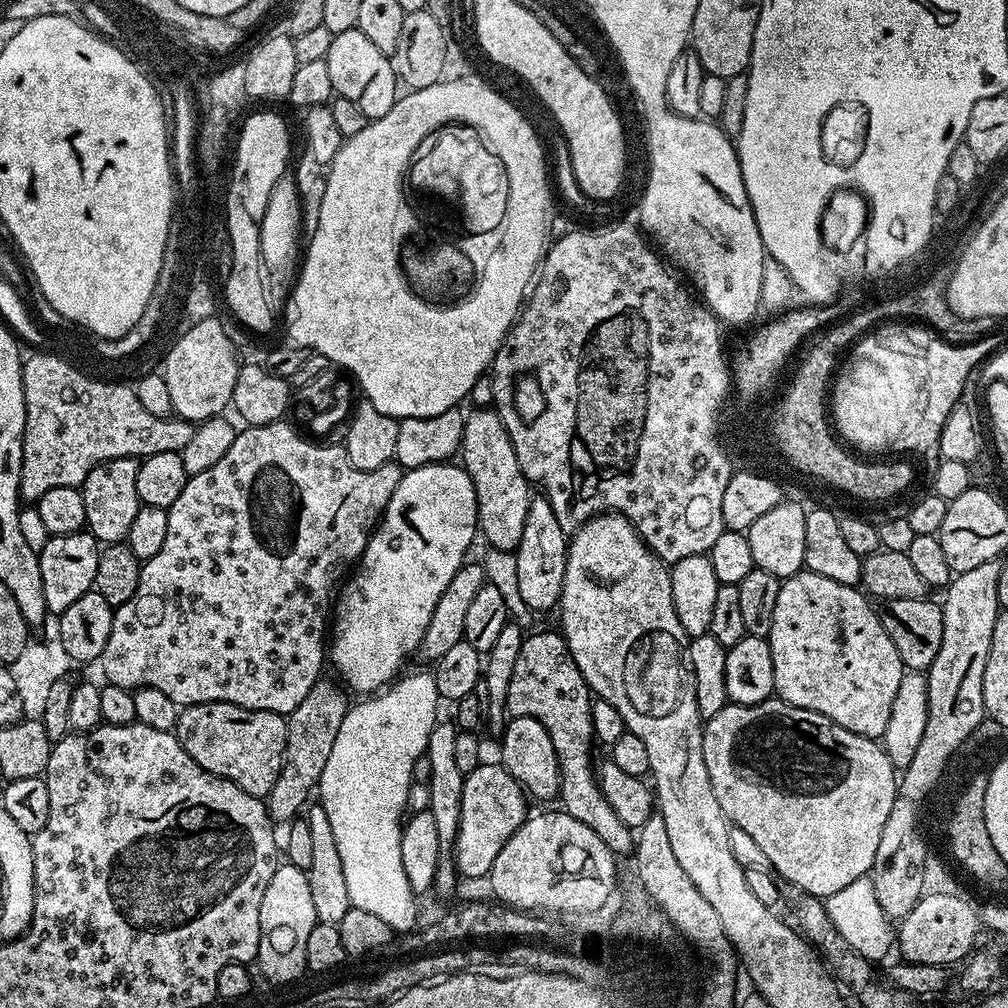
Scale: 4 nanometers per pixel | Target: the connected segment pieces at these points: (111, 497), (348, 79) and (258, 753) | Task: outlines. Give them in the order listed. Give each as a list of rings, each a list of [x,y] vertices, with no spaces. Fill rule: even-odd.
[[[133,457],[114,458],[94,466],[82,485],[86,502],[86,528],[101,545],[119,544],[127,541],[134,514],[140,509],[138,498],[139,463]]]
[[[355,27],[333,36],[326,59],[330,66],[332,90],[336,96],[350,98],[350,102],[355,102],[369,121],[382,118],[382,114],[390,114],[398,99],[396,69],[392,67],[389,56],[382,54],[382,50],[378,50],[378,46],[374,46],[366,34]]]
[[[226,702],[190,704],[180,709],[174,729],[178,742],[210,774],[232,780],[251,796],[267,797],[278,781],[286,750],[287,719],[279,712],[243,708]]]

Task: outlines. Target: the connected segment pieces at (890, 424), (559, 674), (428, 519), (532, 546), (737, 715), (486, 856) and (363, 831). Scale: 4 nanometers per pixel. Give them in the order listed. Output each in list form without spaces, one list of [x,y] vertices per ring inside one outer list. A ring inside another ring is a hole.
[[[888,322],[860,336],[860,338],[852,344],[850,351],[847,353],[846,358],[848,358],[848,361],[846,361],[845,364],[843,361],[843,363],[839,365],[838,371],[834,376],[834,383],[830,388],[830,416],[834,421],[834,428],[838,433],[839,439],[843,441],[845,445],[851,446],[853,449],[861,448],[861,450],[856,450],[864,454],[872,454],[868,452],[888,452],[884,454],[899,454],[904,458],[917,456],[920,460],[932,460],[931,462],[939,461],[942,426],[946,426],[946,418],[950,418],[950,410],[954,410],[954,406],[965,395],[964,387],[968,384],[968,375],[970,375],[972,371],[975,373],[977,369],[997,351],[998,345],[996,346],[995,338],[987,336],[988,335],[985,335],[983,338],[980,338],[985,338],[985,340],[980,340],[977,344],[947,344],[947,342],[944,341],[947,339],[945,339],[943,335],[937,334],[931,327],[917,326],[912,322]]]
[[[556,630],[535,632],[525,635],[521,642],[509,693],[506,695],[507,715],[534,718],[546,726],[546,734],[550,734],[550,742],[554,742],[560,763],[558,800],[564,803],[561,804],[563,811],[578,818],[578,822],[590,826],[590,830],[594,830],[594,834],[598,834],[598,838],[602,838],[602,842],[606,842],[614,854],[631,853],[634,848],[633,829],[626,827],[622,818],[614,814],[610,802],[606,802],[592,760],[593,693],[582,678],[582,670],[578,670],[578,662],[574,662],[574,654],[570,654],[570,646],[563,635]]]
[[[459,463],[427,464],[407,469],[401,475],[390,502],[384,508],[384,515],[368,537],[366,550],[347,577],[348,585],[339,589],[334,604],[336,629],[330,632],[330,664],[340,671],[339,679],[349,689],[364,692],[360,694],[375,693],[391,685],[401,675],[400,667],[411,656],[417,655],[426,626],[430,626],[430,614],[434,614],[437,596],[450,586],[452,573],[458,571],[464,558],[460,556],[466,555],[472,539],[477,539],[477,518],[474,482]]]
[[[543,494],[533,495],[530,510],[526,510],[526,527],[522,530],[522,542],[518,542],[515,556],[518,564],[518,592],[533,613],[548,612],[557,607],[562,594],[562,582],[566,574],[568,541],[564,528],[558,526],[554,510]]]
[[[769,698],[760,704],[725,704],[718,714],[707,717],[702,738],[702,758],[706,758],[706,774],[710,774],[710,786],[714,786],[714,798],[722,806],[722,814],[732,828],[741,828],[754,838],[754,843],[766,854],[771,871],[781,881],[789,880],[801,893],[817,898],[827,898],[846,890],[850,882],[863,880],[871,873],[874,854],[878,854],[878,841],[882,838],[882,826],[886,826],[886,817],[890,815],[890,806],[894,806],[898,787],[898,768],[884,751],[883,743],[871,736],[854,734],[818,714],[814,710],[802,710],[798,706],[786,703],[779,698]]]
[[[482,762],[473,772],[465,775],[458,834],[454,845],[456,870],[461,877],[469,876],[470,879],[476,880],[479,876],[487,877],[491,873],[494,858],[498,858],[498,850],[502,850],[502,846],[506,846],[506,842],[514,834],[514,830],[521,828],[525,820],[528,819],[530,815],[528,803],[530,800],[522,785],[499,762],[493,762],[493,764]]]
[[[431,671],[416,672],[413,676],[401,675],[379,694],[361,700],[364,700],[361,704],[353,703],[346,718],[342,718],[338,738],[334,738],[330,758],[318,783],[318,802],[326,810],[326,818],[330,818],[330,827],[334,830],[334,842],[338,842],[338,855],[342,858],[352,907],[382,918],[393,933],[401,934],[410,932],[418,924],[417,897],[406,878],[406,870],[402,870],[402,817],[408,804],[408,791],[414,785],[415,766],[428,751],[430,730],[438,723],[436,707],[441,707],[442,701],[436,677]]]

